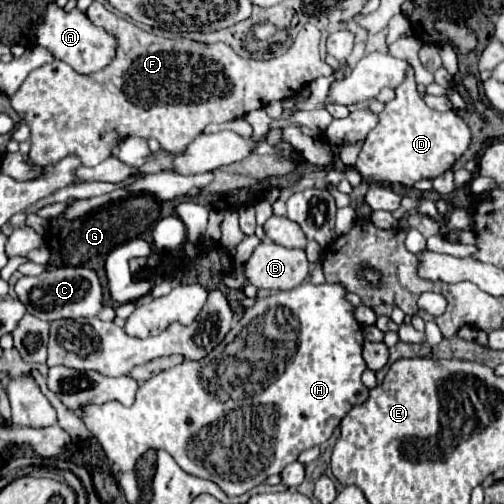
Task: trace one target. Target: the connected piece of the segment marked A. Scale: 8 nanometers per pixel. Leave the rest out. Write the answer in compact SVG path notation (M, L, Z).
M50 3L44 13L44 21L34 29L36 43L42 47L48 47L52 55L70 67L74 67L80 73L94 73L100 71L104 65L108 65L114 57L114 39L100 27L94 27L84 13L78 9L72 9L70 13L64 13L60 7Z

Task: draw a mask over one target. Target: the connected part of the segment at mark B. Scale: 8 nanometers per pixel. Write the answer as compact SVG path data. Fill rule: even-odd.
M260 243L246 263L246 277L258 289L294 289L310 275L304 249Z

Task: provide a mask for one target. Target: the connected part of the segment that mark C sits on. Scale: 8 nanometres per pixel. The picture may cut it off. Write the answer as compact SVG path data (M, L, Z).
M58 267L44 271L36 277L20 277L14 285L18 299L26 305L26 311L44 321L96 317L102 309L102 285L98 275L86 267Z

